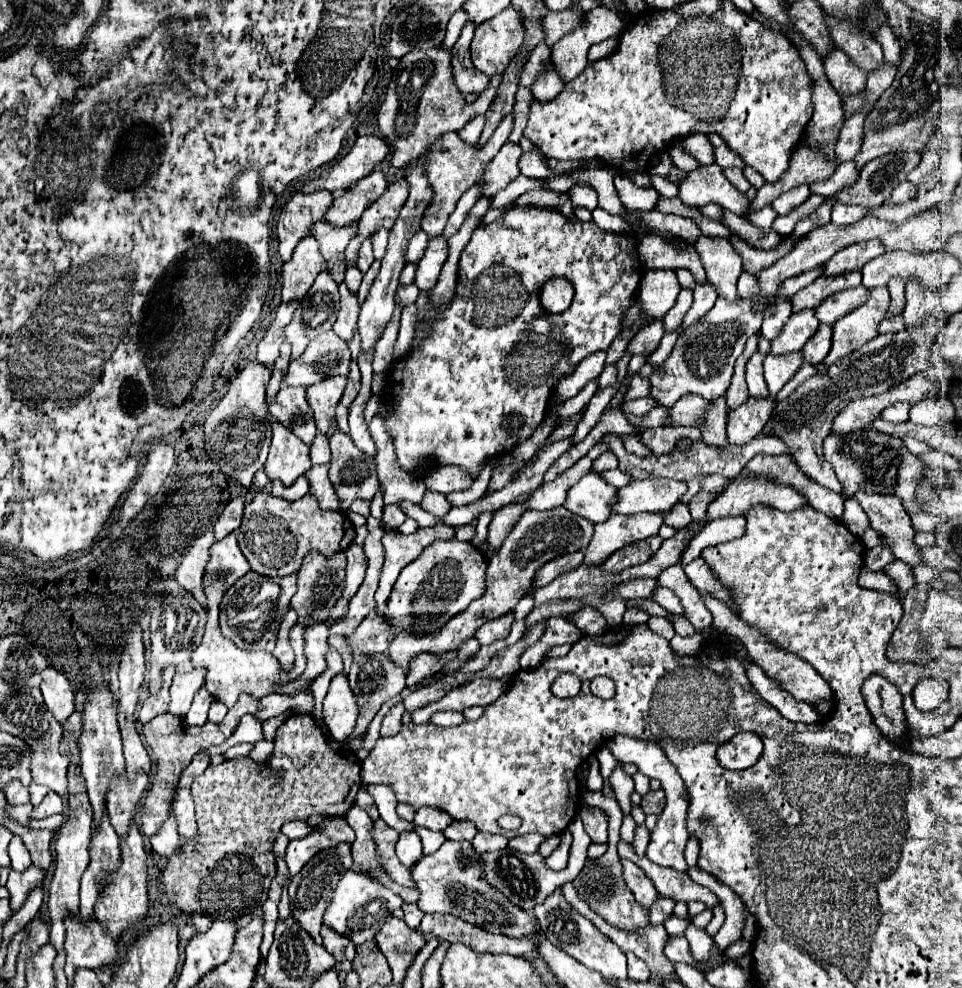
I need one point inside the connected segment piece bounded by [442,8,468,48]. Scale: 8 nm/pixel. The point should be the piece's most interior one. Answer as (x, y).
(457, 22)

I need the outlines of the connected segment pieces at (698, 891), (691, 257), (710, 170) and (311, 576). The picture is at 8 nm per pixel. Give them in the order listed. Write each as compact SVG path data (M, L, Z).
M624 840L618 842L618 854L622 858L628 858L630 862L638 864L646 876L652 880L652 884L656 886L658 894L666 896L666 898L672 898L676 902L690 902L690 900L700 900L704 902L706 906L714 906L718 904L718 898L708 890L708 888L702 888L700 884L694 884L686 872L676 872L676 870L670 870L670 868L662 868L654 862L650 862L648 858L640 858L634 854L632 846L626 844Z
M654 234L639 237L638 258L644 268L686 268L696 276L696 282L706 280L704 266L692 242L662 240Z
M718 164L698 166L696 170L688 172L684 180L678 182L678 198L688 206L704 206L704 204L718 204L738 214L746 214L748 198L738 192L724 176Z
M308 552L304 556L302 568L298 572L298 592L292 596L292 608L296 610L300 624L314 624L330 618L330 608L342 594L344 570L346 570L344 552L338 552L332 558L326 558L318 552Z

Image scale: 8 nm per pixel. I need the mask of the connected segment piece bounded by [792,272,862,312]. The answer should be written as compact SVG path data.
M846 272L840 276L820 276L814 284L806 286L804 290L796 292L792 296L792 308L794 312L802 312L806 308L818 308L828 296L846 290L850 286L860 286L862 284L862 274L860 272Z

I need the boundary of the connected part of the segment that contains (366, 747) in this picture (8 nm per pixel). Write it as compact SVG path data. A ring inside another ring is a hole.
M378 714L374 716L374 720L370 722L370 726L368 726L368 732L366 732L366 736L364 736L364 742L362 742L362 746L360 746L360 750L356 752L356 758L358 760L364 760L364 756L370 752L370 746L374 746L374 742L380 738L380 720L378 720Z

